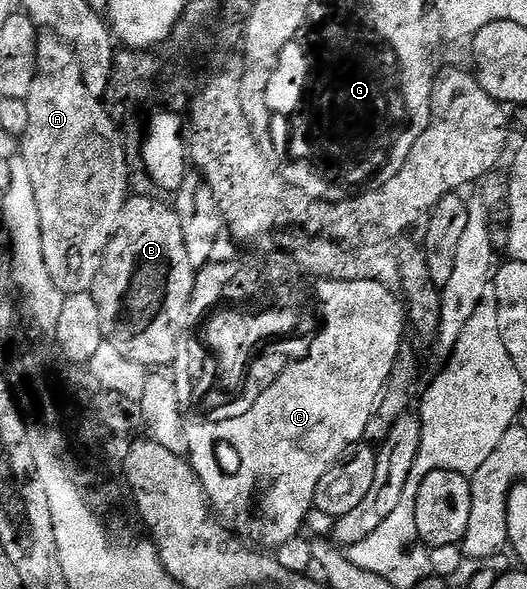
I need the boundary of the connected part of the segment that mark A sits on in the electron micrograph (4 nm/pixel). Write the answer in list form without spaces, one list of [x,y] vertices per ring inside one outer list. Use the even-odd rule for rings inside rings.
[[[49,31],[39,36],[36,51],[36,79],[32,83],[32,91],[26,96],[25,103],[28,107],[28,131],[20,139],[20,155],[24,159],[24,164],[28,166],[28,176],[32,179],[32,191],[36,193],[36,211],[40,215],[40,239],[44,249],[44,267],[48,267],[48,275],[52,283],[62,294],[84,293],[93,286],[98,277],[102,266],[102,255],[108,243],[114,238],[114,232],[118,229],[118,216],[122,213],[122,208],[126,205],[130,193],[130,168],[125,159],[124,137],[122,133],[118,134],[118,129],[114,126],[113,119],[110,118],[109,111],[111,110],[99,98],[94,97],[92,91],[88,91],[88,87],[84,87],[80,63],[70,50],[70,44]]]

